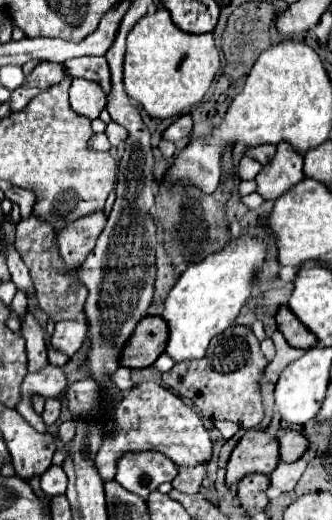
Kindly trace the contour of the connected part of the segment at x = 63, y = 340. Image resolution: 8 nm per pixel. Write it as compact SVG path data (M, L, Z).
M87 319L59 321L59 323L55 323L55 333L51 337L51 345L71 357L81 349L83 341L87 339L87 331L89 331Z

